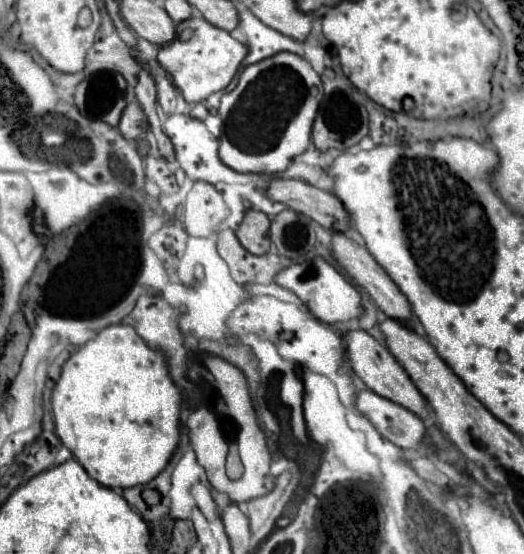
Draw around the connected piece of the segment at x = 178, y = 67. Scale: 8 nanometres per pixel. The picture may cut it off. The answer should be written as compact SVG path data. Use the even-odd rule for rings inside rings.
M201 16L185 20L177 26L175 42L159 48L159 62L165 64L177 88L181 88L187 102L203 102L213 92L221 92L229 86L233 76L237 74L243 58L247 56L247 46L235 40L229 32L213 26Z

